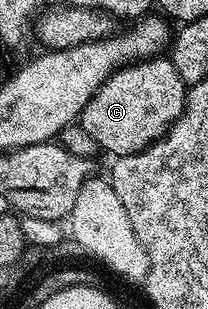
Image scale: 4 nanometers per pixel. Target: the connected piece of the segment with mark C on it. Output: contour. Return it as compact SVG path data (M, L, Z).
M163 55L151 60L127 64L112 73L107 82L90 98L78 123L94 138L97 149L112 152L113 157L129 156L159 140L184 109L186 85L174 70L171 59Z

